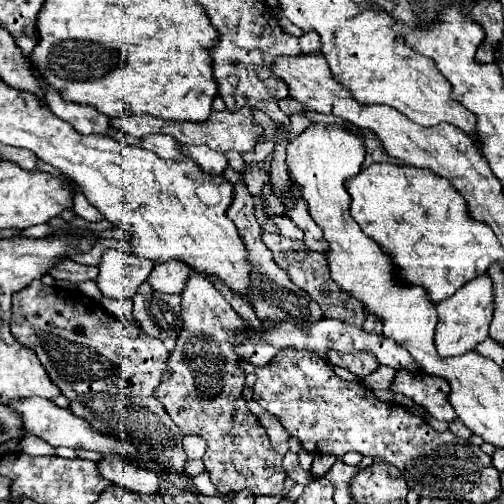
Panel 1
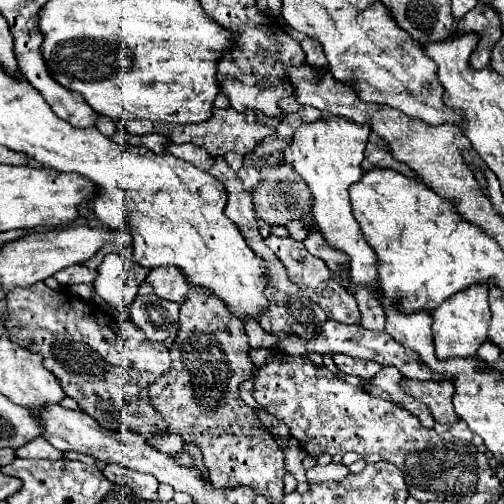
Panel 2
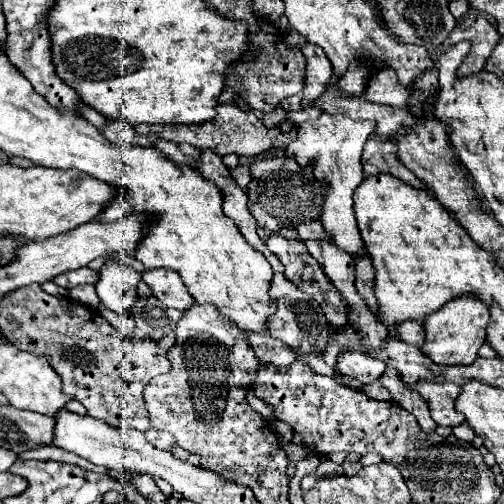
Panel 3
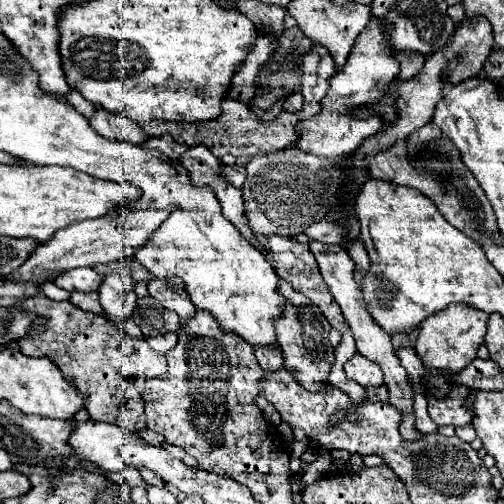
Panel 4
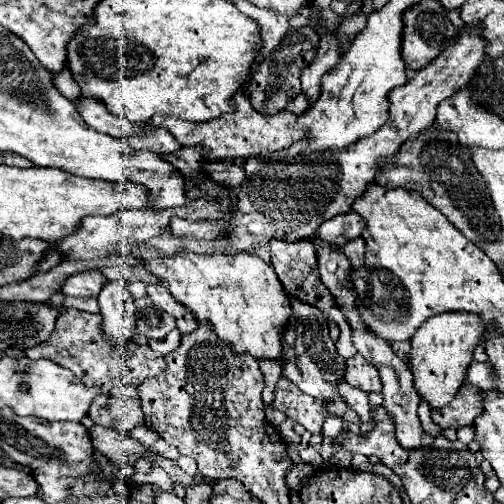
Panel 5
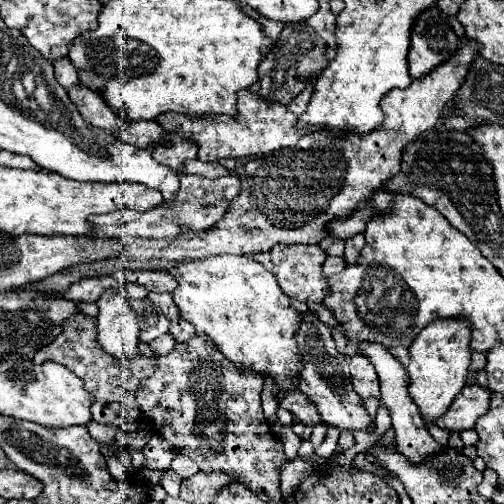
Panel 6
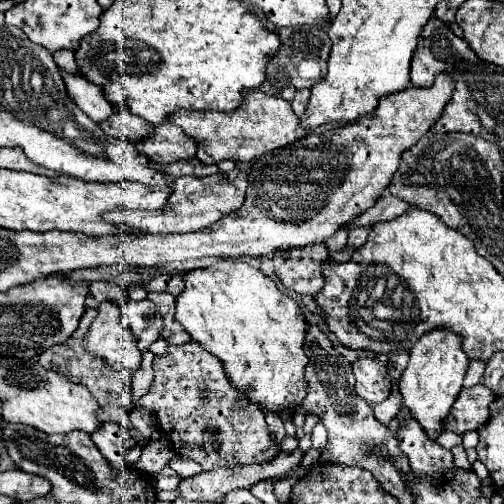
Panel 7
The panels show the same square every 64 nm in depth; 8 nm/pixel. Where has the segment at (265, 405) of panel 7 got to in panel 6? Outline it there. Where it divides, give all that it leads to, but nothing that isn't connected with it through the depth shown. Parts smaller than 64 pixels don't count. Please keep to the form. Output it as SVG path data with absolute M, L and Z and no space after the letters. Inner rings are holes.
M212 256L212 258L204 258L204 260L182 260L180 264L176 264L174 268L170 268L170 270L166 270L166 272L178 282L178 288L172 292L174 302L176 302L176 306L180 308L180 314L182 314L188 322L194 324L196 332L208 334L208 338L220 348L220 352L222 352L228 360L232 360L232 362L236 362L236 364L244 364L242 368L252 368L252 370L256 370L256 372L260 372L260 374L272 374L272 376L276 376L278 386L274 388L274 396L278 396L278 394L282 392L282 388L284 388L284 390L296 390L296 378L294 378L294 376L300 372L302 364L300 364L300 352L298 352L298 346L296 346L296 340L294 340L294 332L296 332L298 326L300 326L300 312L298 312L296 306L292 306L292 300L282 292L276 276L274 276L272 272L268 272L260 262L256 262L254 258L248 258L248 256Z

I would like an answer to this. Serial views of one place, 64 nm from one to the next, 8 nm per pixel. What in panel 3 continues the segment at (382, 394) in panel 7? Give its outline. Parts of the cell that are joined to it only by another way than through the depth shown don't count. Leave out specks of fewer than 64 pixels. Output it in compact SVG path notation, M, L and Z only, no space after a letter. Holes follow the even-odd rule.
M340 352L336 358L336 366L342 374L354 376L362 384L372 384L386 368L380 360L374 360L362 352Z

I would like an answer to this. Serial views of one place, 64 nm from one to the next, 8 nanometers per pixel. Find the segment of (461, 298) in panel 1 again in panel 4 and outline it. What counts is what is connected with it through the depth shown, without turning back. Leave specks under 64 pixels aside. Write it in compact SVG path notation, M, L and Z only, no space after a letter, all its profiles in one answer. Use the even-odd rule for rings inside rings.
M448 304L448 308L428 316L428 320L420 324L414 350L422 358L424 366L440 368L444 376L460 372L476 358L478 348L484 344L486 324L488 324L486 312L480 312L478 308L468 308L468 304Z

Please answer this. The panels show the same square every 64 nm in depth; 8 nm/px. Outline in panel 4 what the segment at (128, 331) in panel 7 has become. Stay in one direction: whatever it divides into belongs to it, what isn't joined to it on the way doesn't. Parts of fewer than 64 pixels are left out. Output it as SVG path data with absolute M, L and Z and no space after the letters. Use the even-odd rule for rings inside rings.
M120 272L104 274L98 294L100 294L100 304L112 324L124 324L132 316L136 306L136 294L132 288L134 282L128 276Z

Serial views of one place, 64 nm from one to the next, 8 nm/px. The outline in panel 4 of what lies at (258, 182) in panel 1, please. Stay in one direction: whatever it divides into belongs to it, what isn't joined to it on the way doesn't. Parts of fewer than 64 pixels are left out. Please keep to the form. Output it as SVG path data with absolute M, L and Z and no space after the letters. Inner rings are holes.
M222 166L224 170L224 176L226 176L226 180L232 180L232 184L236 186L236 188L242 188L242 184L244 184L244 180L246 180L246 168L244 166Z

